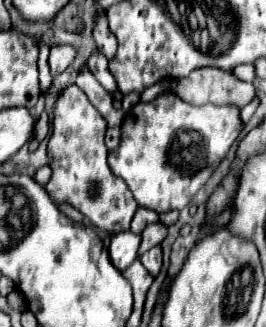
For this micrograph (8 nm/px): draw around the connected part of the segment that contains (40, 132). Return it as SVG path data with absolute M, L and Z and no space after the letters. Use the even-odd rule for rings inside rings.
M44 111L44 113L40 115L40 119L38 119L38 123L36 123L36 131L34 131L34 135L36 135L38 141L42 141L42 139L48 137L48 129L50 129L50 127L48 127L48 121L50 121L50 119L48 119L48 113Z

